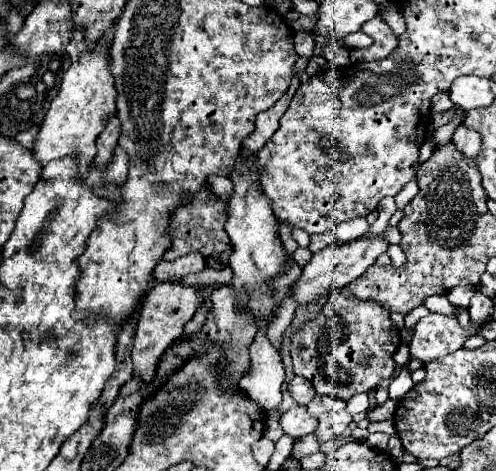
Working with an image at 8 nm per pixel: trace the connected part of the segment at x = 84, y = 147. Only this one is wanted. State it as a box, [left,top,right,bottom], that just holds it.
[34,29,116,179]

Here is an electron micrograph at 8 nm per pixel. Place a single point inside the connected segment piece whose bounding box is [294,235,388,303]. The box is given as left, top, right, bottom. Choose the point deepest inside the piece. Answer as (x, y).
(338, 266)

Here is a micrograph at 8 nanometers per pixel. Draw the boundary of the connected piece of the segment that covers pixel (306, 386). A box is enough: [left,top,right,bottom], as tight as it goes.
[288,377,316,405]

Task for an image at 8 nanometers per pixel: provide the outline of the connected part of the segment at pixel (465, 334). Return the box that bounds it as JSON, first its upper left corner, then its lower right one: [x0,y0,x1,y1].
[410,313,478,363]

